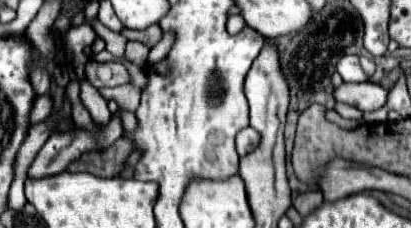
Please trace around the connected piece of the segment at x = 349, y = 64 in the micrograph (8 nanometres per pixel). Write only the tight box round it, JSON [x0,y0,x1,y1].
[336,55,368,83]

